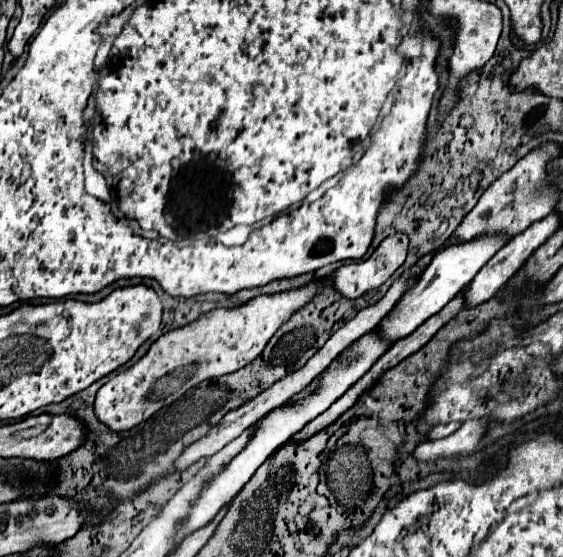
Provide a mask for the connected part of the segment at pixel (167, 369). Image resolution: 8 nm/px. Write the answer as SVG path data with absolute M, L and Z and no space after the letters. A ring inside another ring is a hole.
M313 283L295 291L261 295L239 309L215 309L201 315L191 325L165 333L151 345L143 359L139 359L131 369L115 375L99 389L95 399L95 413L99 421L113 431L131 429L157 413L157 409L179 399L197 383L245 367L261 355L263 347L281 327L281 323L287 321L297 309L307 305L317 289L319 285Z

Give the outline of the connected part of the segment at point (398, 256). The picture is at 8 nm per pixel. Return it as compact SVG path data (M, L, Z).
M395 233L383 239L367 261L343 265L335 271L335 287L347 299L357 299L363 293L383 285L405 261L409 239L405 233Z

